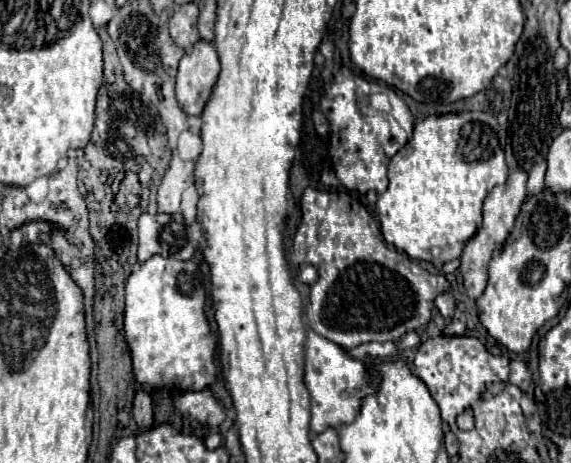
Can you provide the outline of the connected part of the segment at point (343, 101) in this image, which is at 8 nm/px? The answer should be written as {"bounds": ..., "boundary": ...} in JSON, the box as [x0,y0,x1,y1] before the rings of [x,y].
{"bounds":[321,67,415,195],"boundary":[[[341,67],[325,85],[321,95],[321,111],[331,125],[329,155],[333,171],[349,191],[375,191],[381,195],[389,183],[387,165],[411,139],[415,119],[405,101],[393,89],[367,81],[359,75],[349,75],[349,71],[349,67]]]}

